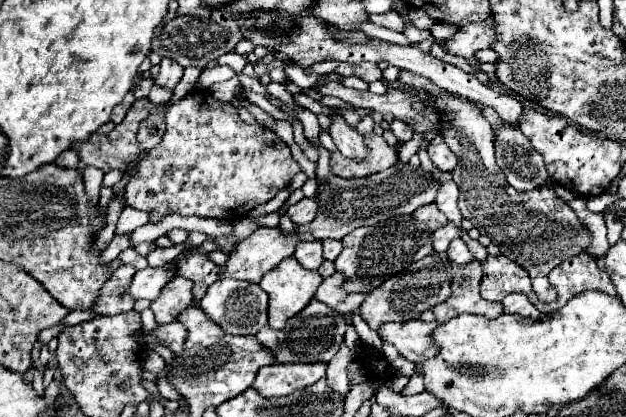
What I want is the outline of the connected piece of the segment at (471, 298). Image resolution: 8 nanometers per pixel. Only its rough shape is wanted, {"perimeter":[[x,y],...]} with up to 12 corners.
{"perimeter":[[478,261],[464,265],[454,277],[452,295],[432,307],[444,323],[462,313],[488,319],[502,313],[478,291]]}

